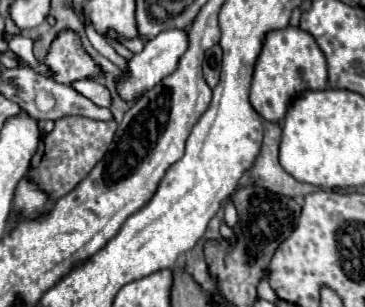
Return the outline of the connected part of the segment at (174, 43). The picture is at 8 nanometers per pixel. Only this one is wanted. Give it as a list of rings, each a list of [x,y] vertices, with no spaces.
[[[164,30],[162,34],[158,34],[152,40],[148,40],[146,46],[144,46],[144,50],[140,54],[136,54],[128,62],[130,72],[124,74],[124,78],[118,80],[118,92],[120,92],[120,96],[124,100],[136,100],[144,92],[152,90],[162,78],[166,78],[168,74],[172,74],[176,70],[178,60],[186,52],[186,48],[188,48],[188,32],[186,30]]]

